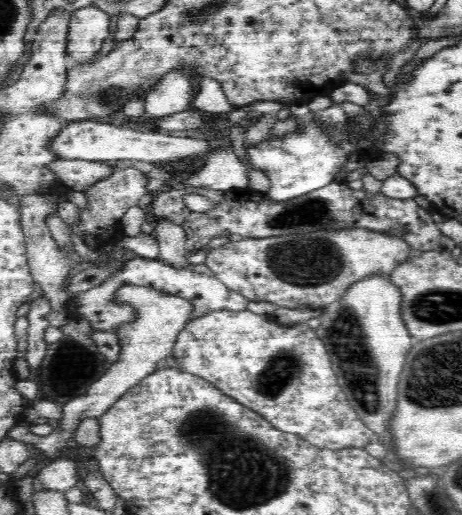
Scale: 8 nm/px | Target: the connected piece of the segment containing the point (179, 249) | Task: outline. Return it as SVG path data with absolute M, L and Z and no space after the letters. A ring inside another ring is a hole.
M151 216L149 219L156 227L156 239L160 247L160 259L170 264L173 268L187 268L189 258L185 256L186 232L174 222L159 220L156 222Z

